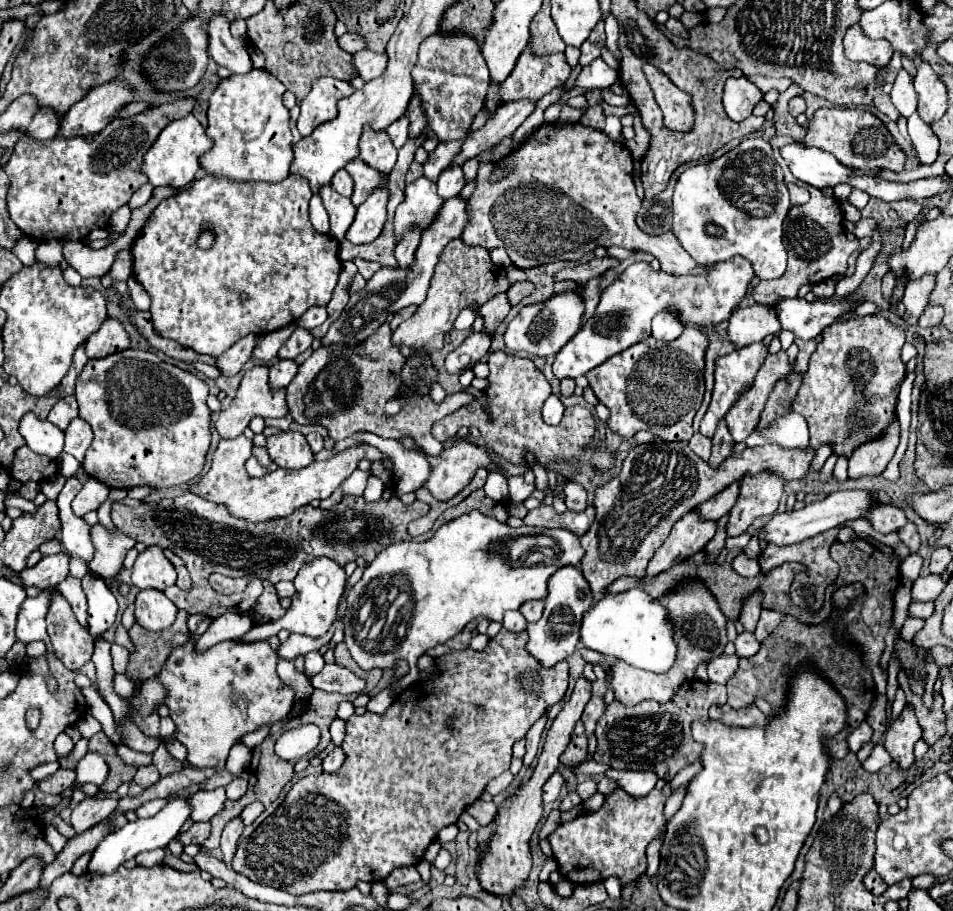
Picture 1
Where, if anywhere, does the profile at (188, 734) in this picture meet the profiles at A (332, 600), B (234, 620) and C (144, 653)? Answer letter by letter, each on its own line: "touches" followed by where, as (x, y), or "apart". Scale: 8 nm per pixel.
A: touches (251, 642)
B: touches (212, 646)
C: touches (170, 655)

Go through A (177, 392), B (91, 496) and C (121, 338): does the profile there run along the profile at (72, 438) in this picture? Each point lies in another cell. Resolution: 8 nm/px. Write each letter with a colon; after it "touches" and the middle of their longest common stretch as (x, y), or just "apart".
A: touches (91, 433)
B: apart
C: apart

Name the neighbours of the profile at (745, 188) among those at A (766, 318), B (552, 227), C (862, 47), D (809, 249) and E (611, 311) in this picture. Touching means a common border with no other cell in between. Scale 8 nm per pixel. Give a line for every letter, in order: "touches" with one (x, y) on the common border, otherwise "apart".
A: apart
B: touches (687, 251)
C: apart
D: touches (784, 247)
E: touches (731, 257)

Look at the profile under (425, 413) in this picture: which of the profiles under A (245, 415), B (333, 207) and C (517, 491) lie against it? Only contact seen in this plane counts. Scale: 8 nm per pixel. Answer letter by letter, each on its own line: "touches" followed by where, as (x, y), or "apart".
A: touches (286, 401)
B: apart
C: apart

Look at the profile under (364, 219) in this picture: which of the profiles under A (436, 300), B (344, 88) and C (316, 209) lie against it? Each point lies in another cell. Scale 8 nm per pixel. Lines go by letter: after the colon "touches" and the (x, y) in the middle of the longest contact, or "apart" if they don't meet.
A: apart
B: apart
C: apart

